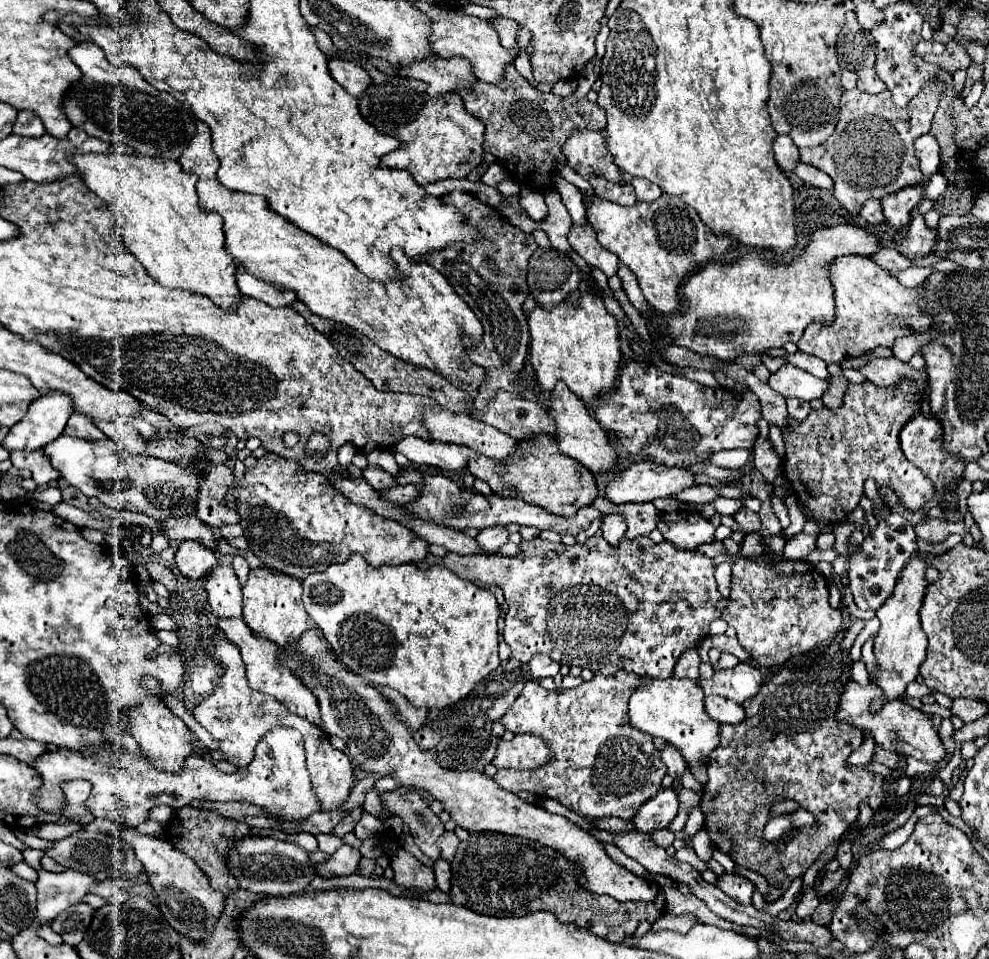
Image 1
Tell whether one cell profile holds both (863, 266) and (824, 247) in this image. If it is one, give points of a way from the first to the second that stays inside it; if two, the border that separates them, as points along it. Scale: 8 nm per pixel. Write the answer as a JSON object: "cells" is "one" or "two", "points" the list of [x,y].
{"cells":"two","points":[[807,327],[812,322],[832,323],[832,320],[834,320],[834,289],[826,272],[828,264],[833,259],[843,255],[855,254],[871,258]]}

